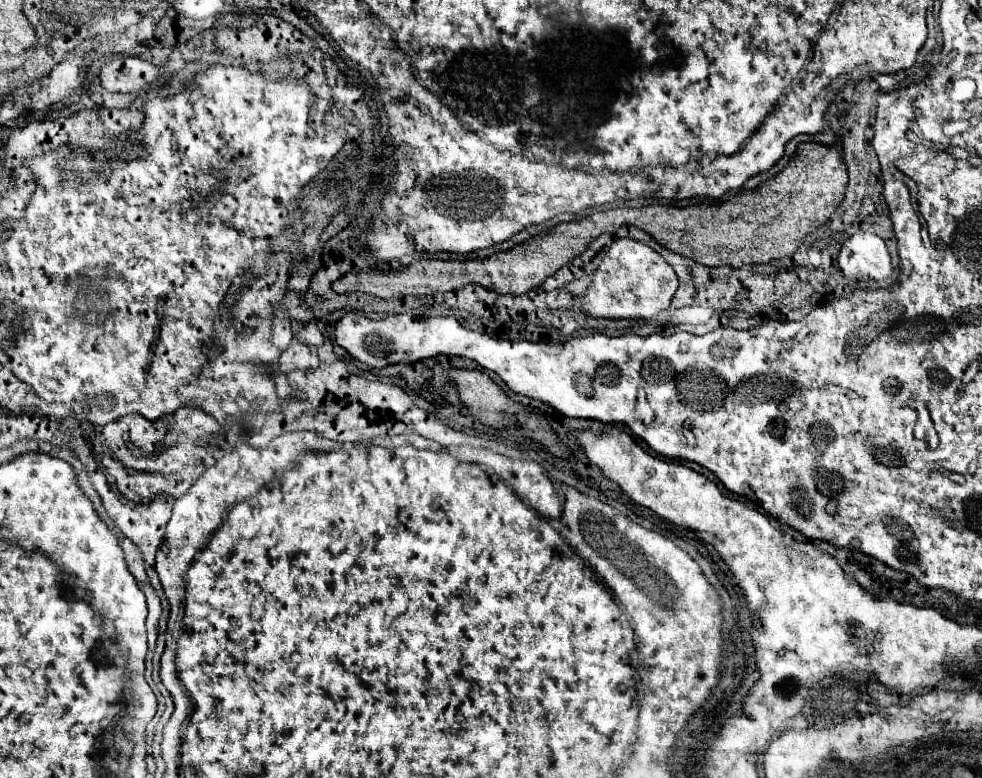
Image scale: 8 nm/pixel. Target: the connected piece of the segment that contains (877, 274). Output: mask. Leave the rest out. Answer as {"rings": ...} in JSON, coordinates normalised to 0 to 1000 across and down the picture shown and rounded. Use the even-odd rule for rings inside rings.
{"rings":[[[888,298],[868,301],[855,321],[853,339],[864,357],[884,365],[882,370],[902,370],[906,365],[906,326],[900,308]]]}

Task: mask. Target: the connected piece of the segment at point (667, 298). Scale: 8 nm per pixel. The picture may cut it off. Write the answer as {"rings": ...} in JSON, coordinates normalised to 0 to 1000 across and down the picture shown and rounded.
{"rings":[[[629,306],[629,311],[621,316],[617,329],[609,339],[605,350],[605,360],[601,362],[597,375],[591,380],[591,391],[587,391],[587,396],[591,396],[595,404],[603,409],[664,411],[674,398],[682,396],[688,370],[690,370],[690,357],[670,324],[666,324],[662,316],[648,311],[644,306]]]}

